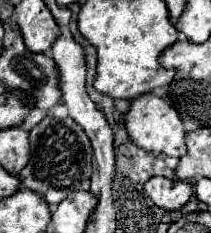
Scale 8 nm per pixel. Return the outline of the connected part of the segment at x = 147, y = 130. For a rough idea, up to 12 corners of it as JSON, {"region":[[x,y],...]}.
{"region":[[156,94],[130,102],[130,140],[142,150],[182,158],[184,124]]}

